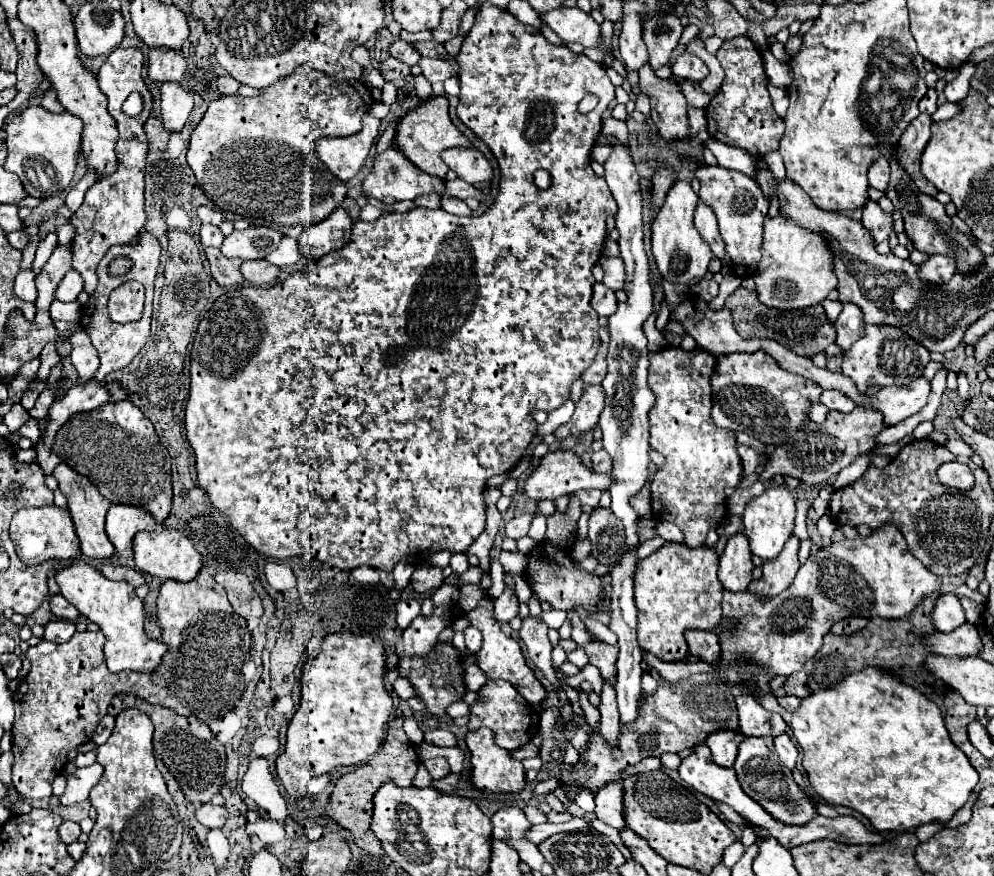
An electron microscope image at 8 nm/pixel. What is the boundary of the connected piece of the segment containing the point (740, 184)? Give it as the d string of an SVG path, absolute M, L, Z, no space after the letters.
M700 167L696 169L696 177L700 179L700 199L710 205L716 213L718 225L720 225L720 235L726 245L726 255L730 257L732 271L736 277L752 277L758 261L760 261L760 247L762 247L762 223L764 217L768 215L768 199L764 199L758 183L754 183L752 177L730 171L724 167Z

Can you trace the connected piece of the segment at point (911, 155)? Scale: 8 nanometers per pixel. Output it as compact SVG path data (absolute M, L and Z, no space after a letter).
M926 113L914 119L904 131L902 139L898 141L898 157L900 157L900 167L906 169L906 173L912 177L919 190L935 197L939 191L920 173L920 155L926 143L930 141L930 125L932 117Z

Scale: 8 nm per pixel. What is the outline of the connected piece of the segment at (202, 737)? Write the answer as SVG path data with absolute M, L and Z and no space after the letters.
M134 695L116 697L112 701L110 711L114 715L118 715L118 709L130 709L130 707L140 709L142 713L146 713L152 719L152 723L156 727L156 731L154 731L154 753L156 753L158 759L164 761L168 771L180 783L182 793L186 795L186 799L192 805L208 803L218 793L218 789L222 785L222 779L224 779L224 767L226 767L224 747L212 735L210 727L206 723L198 721L196 717L180 717L180 715L172 713L170 709L150 705L150 703L142 701L140 697L134 697Z

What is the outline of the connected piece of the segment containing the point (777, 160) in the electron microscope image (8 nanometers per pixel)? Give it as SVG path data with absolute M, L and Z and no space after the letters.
M770 153L764 157L766 163L770 165L770 169L774 169L774 177L784 177L786 171L784 171L784 163L782 163L782 157L778 153Z

